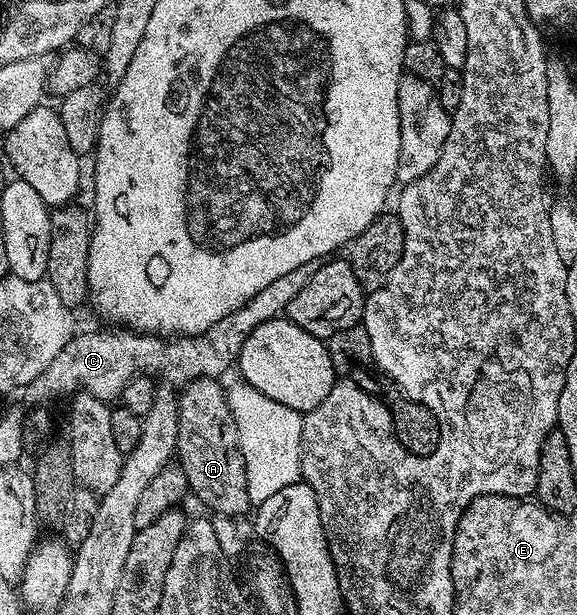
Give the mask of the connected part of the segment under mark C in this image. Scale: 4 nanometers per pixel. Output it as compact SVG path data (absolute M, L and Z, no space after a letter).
M306 263L293 269L293 273L284 273L281 277L277 277L277 281L265 285L265 289L257 293L257 297L253 297L241 309L229 313L229 317L223 317L221 321L217 321L217 325L210 327L203 335L166 339L157 335L136 333L130 329L107 329L111 331L87 331L84 335L76 334L67 342L65 349L61 349L61 353L57 353L57 357L49 361L49 369L45 369L41 377L37 377L26 387L25 396L27 395L31 403L47 403L50 399L61 398L62 395L74 396L78 389L80 392L97 397L102 403L111 405L122 396L125 385L129 385L129 381L136 376L155 377L159 371L160 377L163 378L160 380L175 389L182 389L195 379L223 377L230 367L232 370L236 366L239 354L249 335L265 321L280 318L286 312L289 301L293 301L293 297L297 297L297 293L301 293L301 289L309 285L309 279L313 277L316 268L315 263Z

